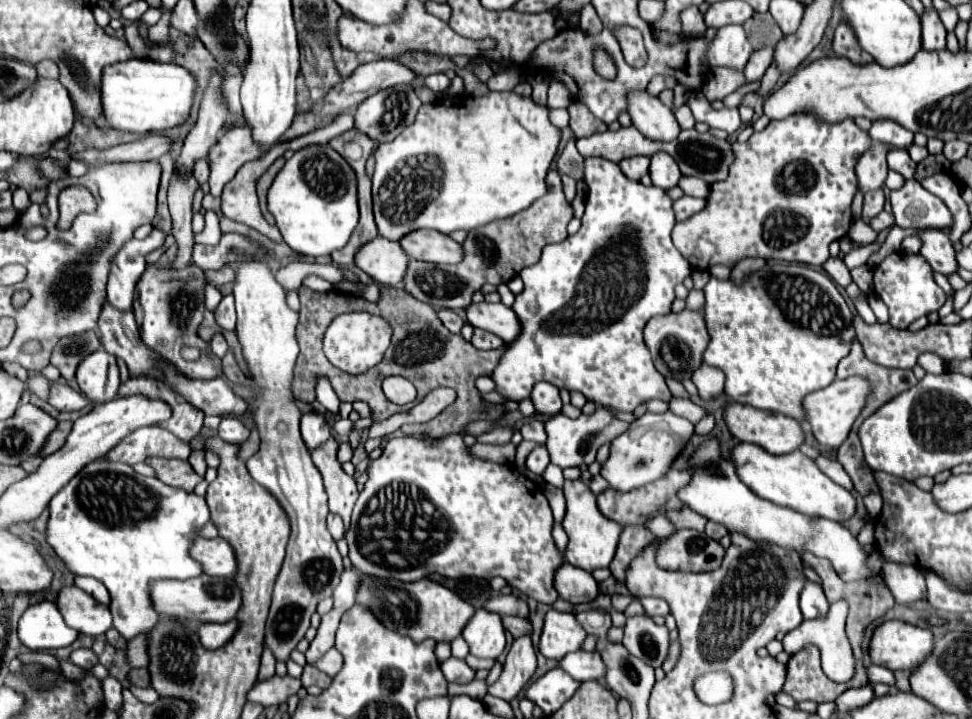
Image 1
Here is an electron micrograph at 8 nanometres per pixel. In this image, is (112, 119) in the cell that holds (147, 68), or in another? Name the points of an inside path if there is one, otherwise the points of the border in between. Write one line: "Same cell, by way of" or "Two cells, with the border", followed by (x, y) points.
Same cell, by way of (147, 76)

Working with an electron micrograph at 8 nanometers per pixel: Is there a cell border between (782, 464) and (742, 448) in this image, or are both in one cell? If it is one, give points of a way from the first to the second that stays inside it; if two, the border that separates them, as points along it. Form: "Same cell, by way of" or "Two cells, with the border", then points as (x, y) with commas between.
Same cell, by way of (762, 461)

